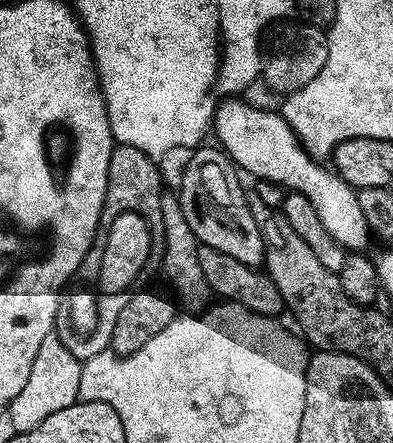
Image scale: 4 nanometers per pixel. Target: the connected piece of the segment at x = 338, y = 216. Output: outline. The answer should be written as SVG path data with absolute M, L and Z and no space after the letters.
M239 97L224 99L215 110L213 135L219 138L218 146L227 158L240 172L248 171L255 175L256 180L280 183L287 191L309 197L309 201L313 201L313 209L317 209L317 217L321 217L325 229L333 233L335 240L348 252L362 252L369 240L369 232L356 188L350 187L334 170L327 168L326 171L322 162L312 159L278 110L262 111L241 100Z

